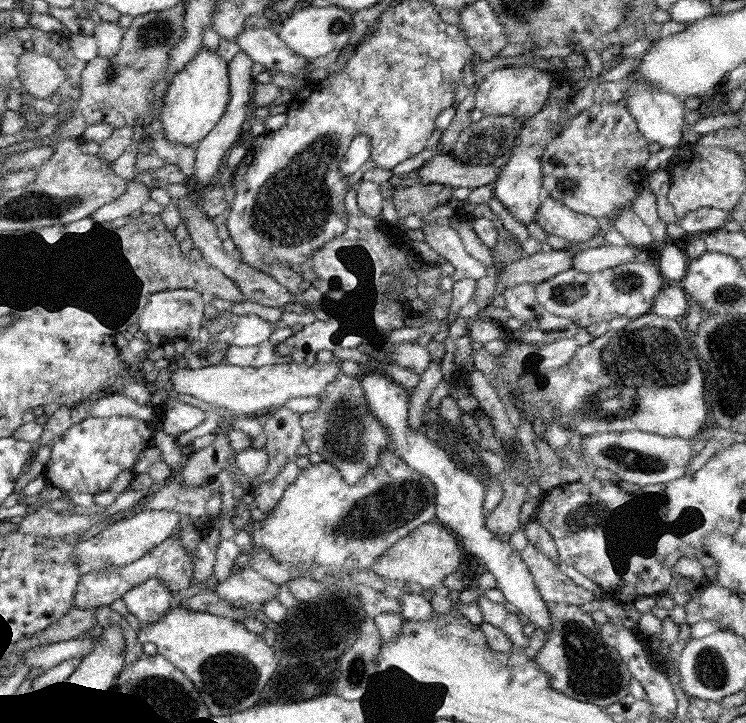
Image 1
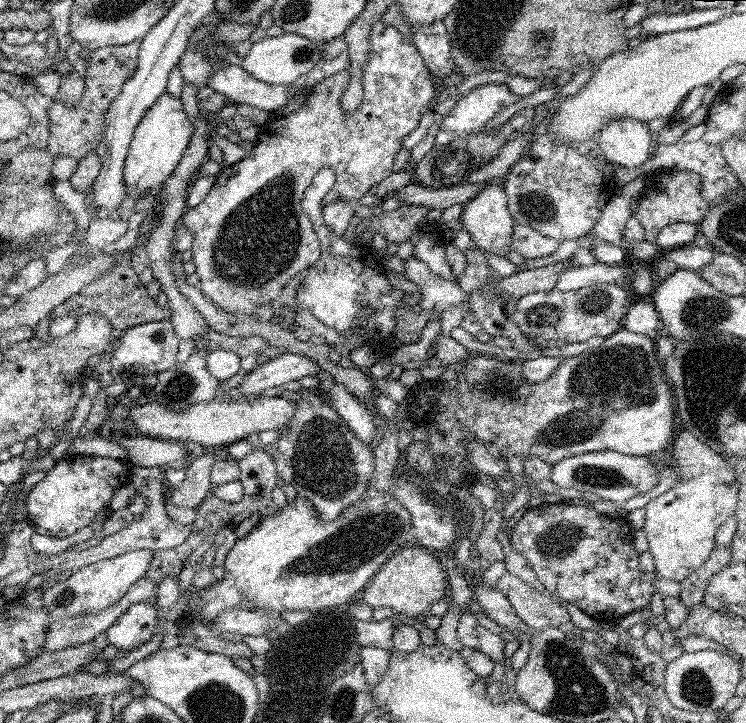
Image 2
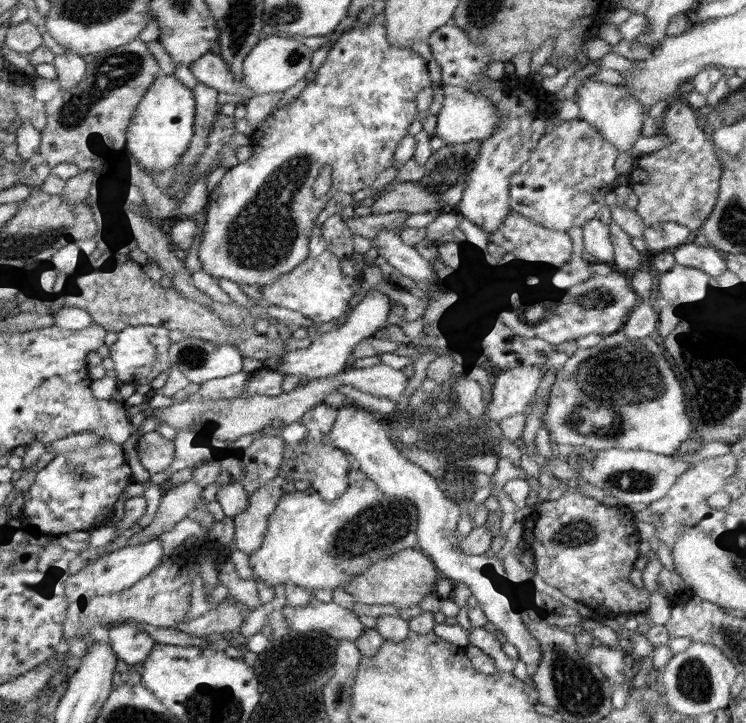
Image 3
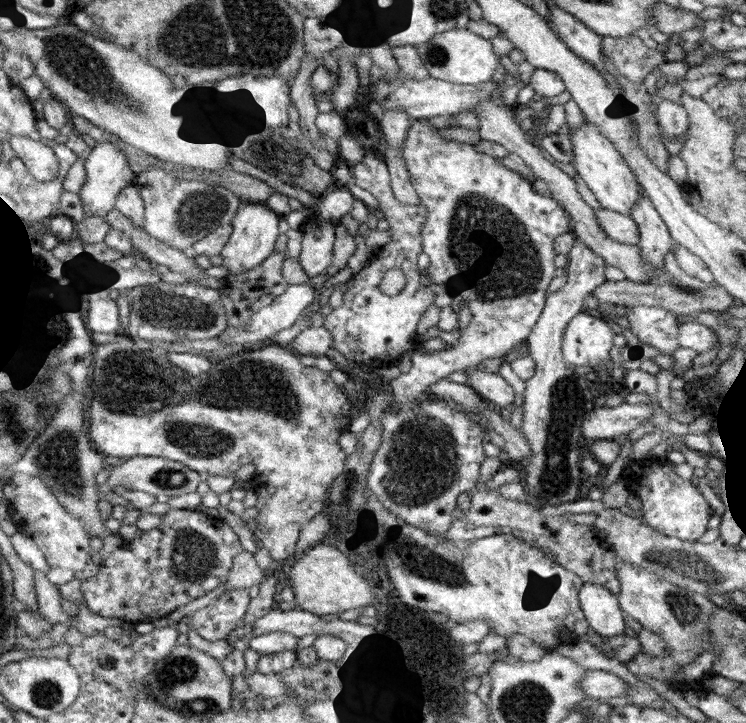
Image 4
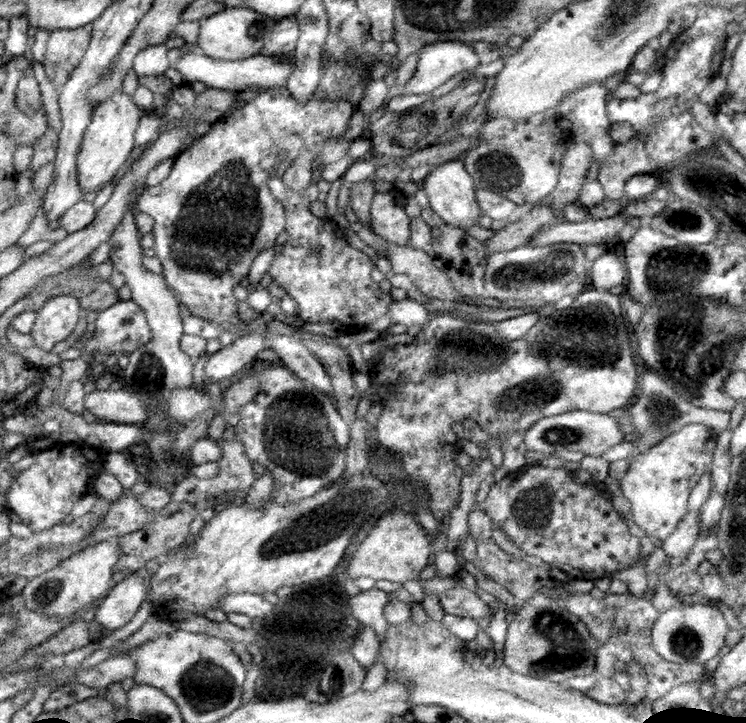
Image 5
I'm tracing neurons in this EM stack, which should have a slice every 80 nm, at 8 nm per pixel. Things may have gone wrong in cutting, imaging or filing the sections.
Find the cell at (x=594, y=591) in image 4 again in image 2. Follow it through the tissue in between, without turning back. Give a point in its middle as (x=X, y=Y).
(x=135, y=629)

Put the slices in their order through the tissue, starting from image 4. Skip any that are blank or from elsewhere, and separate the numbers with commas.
4, 5, 2, 1, 3

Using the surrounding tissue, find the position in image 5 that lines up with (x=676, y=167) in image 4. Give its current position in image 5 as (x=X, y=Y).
(x=27, y=156)

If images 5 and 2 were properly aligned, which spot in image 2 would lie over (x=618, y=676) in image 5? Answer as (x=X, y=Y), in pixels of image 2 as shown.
(x=629, y=720)

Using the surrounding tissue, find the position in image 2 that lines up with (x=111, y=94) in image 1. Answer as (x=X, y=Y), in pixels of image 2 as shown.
(x=75, y=132)

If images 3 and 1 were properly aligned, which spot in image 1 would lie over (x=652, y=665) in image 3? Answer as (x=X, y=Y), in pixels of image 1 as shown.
(x=668, y=648)

